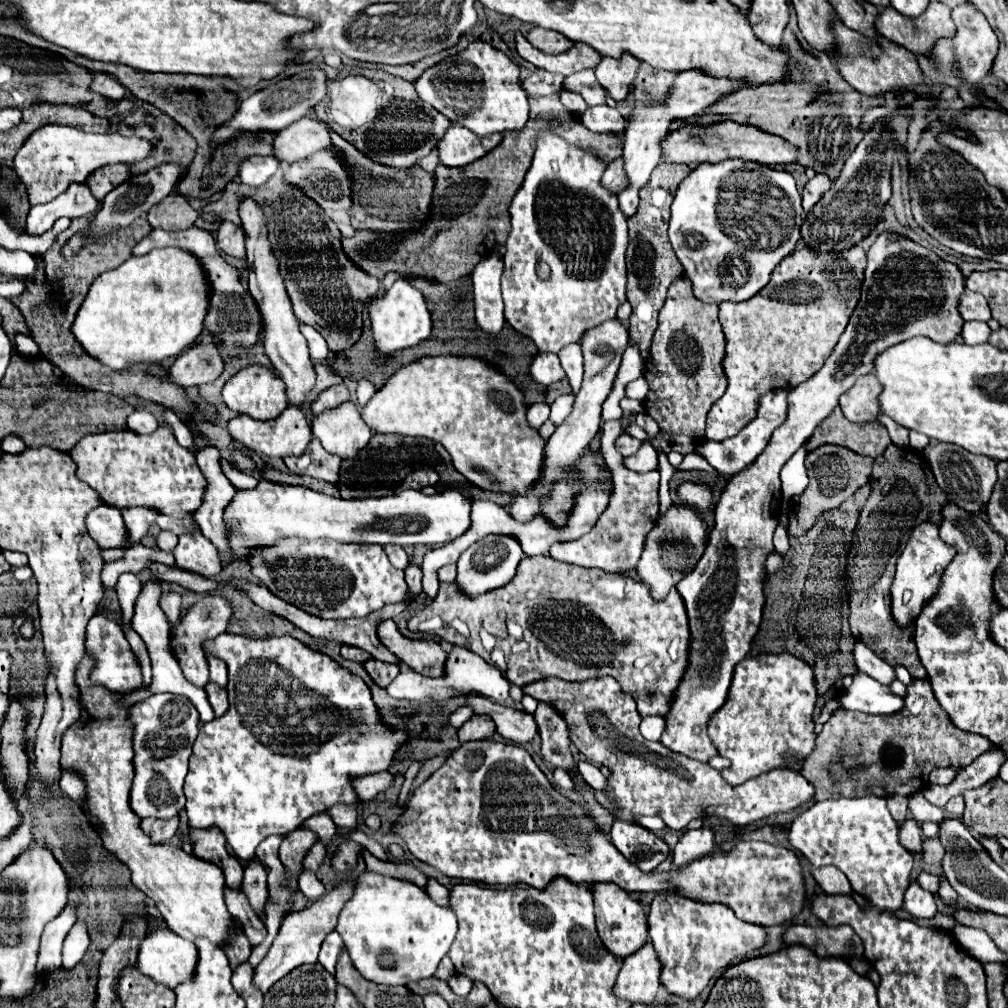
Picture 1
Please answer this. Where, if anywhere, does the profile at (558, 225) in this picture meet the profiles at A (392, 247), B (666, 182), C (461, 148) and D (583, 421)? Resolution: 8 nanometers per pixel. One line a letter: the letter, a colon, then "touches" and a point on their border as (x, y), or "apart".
A: touches (528, 167)
B: touches (626, 275)
C: apart
D: touches (595, 326)

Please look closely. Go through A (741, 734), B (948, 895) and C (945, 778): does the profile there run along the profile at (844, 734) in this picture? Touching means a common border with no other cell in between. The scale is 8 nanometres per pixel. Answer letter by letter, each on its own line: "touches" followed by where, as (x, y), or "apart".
A: touches (812, 750)
B: apart
C: touches (939, 768)

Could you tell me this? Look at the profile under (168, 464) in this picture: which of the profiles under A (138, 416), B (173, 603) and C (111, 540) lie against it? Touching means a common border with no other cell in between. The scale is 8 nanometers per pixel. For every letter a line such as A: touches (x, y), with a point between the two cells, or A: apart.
A: touches (142, 433)
B: apart
C: touches (112, 505)

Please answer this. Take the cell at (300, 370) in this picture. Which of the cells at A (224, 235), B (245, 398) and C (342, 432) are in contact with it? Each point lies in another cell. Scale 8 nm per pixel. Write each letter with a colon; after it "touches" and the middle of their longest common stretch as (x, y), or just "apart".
A: touches (244, 240)
B: touches (283, 383)
C: apart

